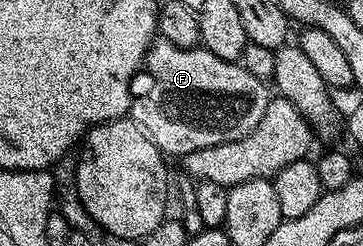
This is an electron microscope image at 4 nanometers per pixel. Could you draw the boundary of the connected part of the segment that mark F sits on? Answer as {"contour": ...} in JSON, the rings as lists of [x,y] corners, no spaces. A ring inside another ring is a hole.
{"contour":[[[155,41],[146,53],[144,70],[150,73],[150,83],[139,98],[138,95],[131,97],[128,117],[166,156],[185,156],[200,148],[212,148],[216,144],[228,144],[232,140],[240,140],[240,136],[248,136],[248,132],[260,124],[260,116],[264,116],[272,97],[271,87],[256,80],[256,76],[238,62],[220,60],[220,56],[212,56],[212,52],[201,48],[185,50],[176,44]]]}

